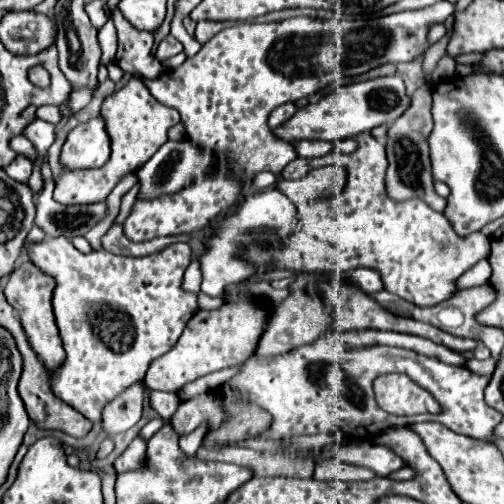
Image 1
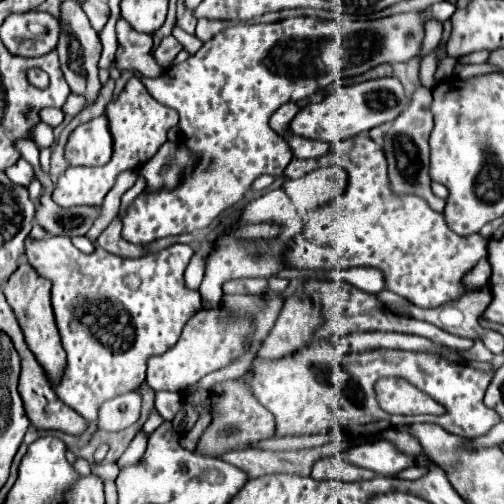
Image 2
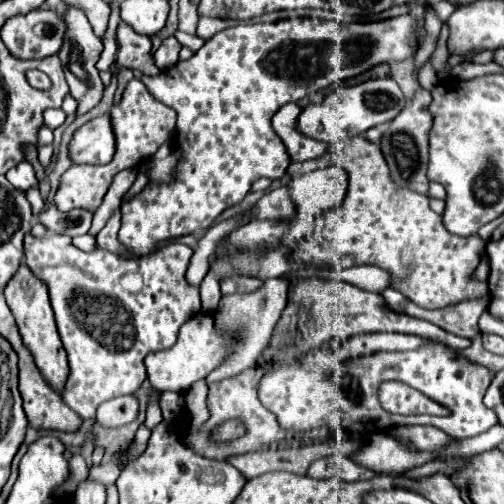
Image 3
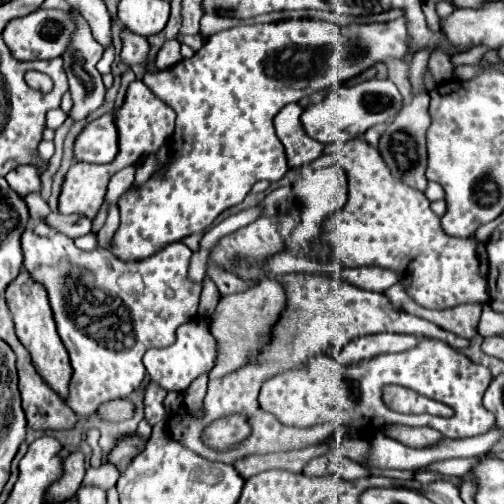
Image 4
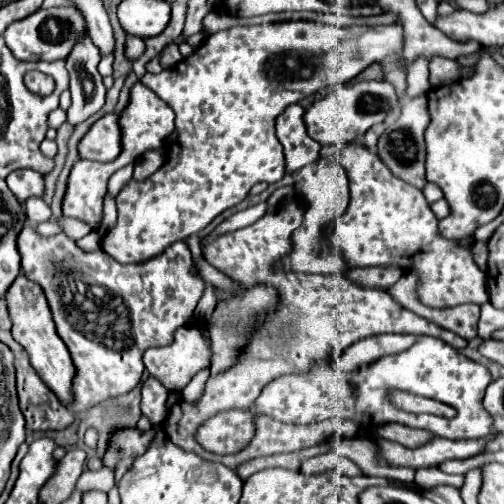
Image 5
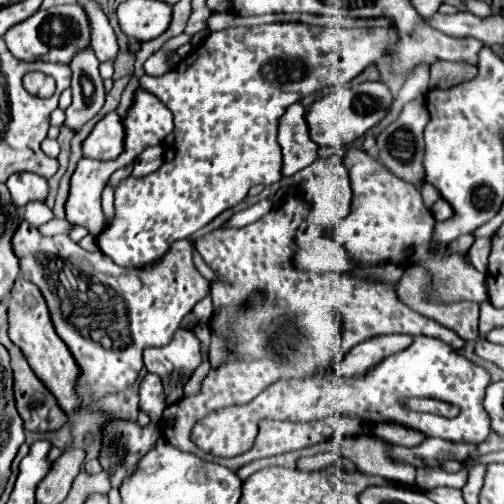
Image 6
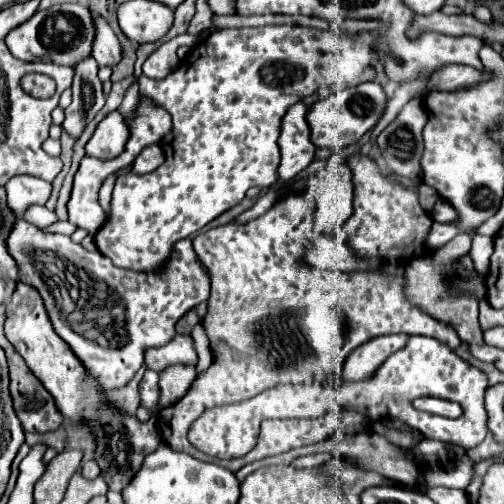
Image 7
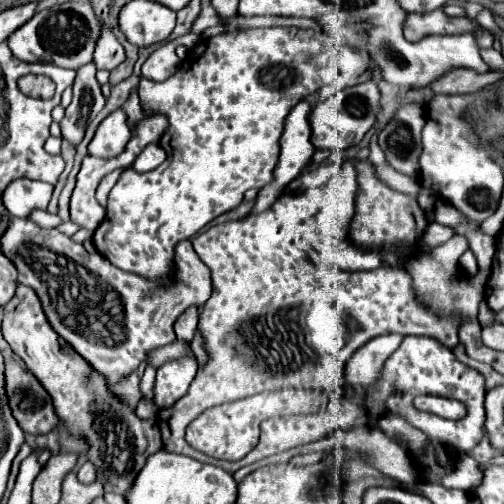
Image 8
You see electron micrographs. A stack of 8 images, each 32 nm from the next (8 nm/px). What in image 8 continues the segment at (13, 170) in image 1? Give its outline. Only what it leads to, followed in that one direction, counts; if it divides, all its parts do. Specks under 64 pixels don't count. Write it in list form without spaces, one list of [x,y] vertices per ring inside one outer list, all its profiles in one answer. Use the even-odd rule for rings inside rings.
[[[20,178],[20,180],[12,180],[12,184],[8,184],[6,192],[4,192],[4,206],[8,208],[8,212],[16,218],[26,218],[34,208],[46,208],[52,196],[52,184],[44,184],[42,180],[28,180],[28,178]]]

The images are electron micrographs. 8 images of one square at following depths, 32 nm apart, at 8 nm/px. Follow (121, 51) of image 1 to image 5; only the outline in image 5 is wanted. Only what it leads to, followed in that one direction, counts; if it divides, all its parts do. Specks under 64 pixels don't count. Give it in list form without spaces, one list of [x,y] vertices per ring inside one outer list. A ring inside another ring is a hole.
[[[126,36],[126,48],[124,48],[124,56],[126,56],[130,62],[138,60],[138,58],[144,54],[144,48],[146,48],[144,40],[140,40],[138,36]]]

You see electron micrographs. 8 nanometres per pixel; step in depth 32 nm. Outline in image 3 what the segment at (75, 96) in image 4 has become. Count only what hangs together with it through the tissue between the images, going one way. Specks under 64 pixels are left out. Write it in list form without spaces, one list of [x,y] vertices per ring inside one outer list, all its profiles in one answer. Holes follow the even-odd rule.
[[[68,4],[66,12],[64,12],[64,22],[68,22],[68,40],[64,40],[64,48],[60,48],[58,56],[62,62],[64,74],[66,74],[66,82],[70,86],[70,94],[80,102],[76,114],[84,114],[90,108],[94,108],[102,98],[104,84],[102,84],[102,80],[98,76],[98,68],[96,68],[96,62],[102,54],[102,42],[92,32],[92,26],[88,24],[88,18],[84,16],[84,12],[80,12],[80,8],[72,8]]]

